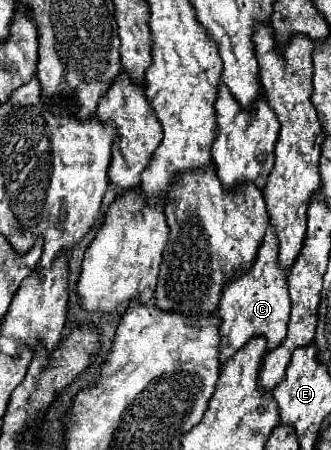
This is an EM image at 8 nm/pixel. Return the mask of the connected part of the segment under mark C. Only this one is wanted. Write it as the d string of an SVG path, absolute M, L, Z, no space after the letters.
M267 229L265 241L257 251L257 261L253 263L253 269L249 269L249 273L241 273L237 281L229 281L229 285L225 285L225 293L221 295L217 309L217 315L221 319L221 363L255 335L267 337L269 349L275 349L277 343L285 339L291 313L287 273L287 269L277 267L277 237L273 237L273 229Z

